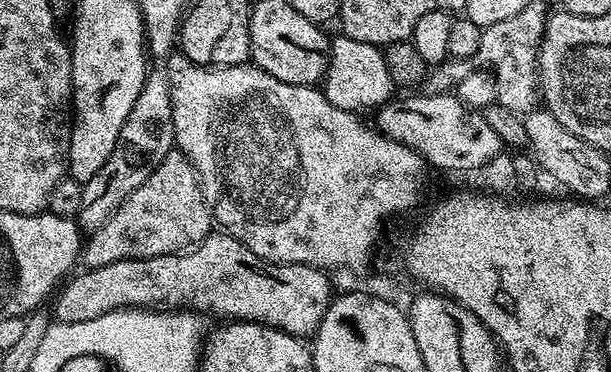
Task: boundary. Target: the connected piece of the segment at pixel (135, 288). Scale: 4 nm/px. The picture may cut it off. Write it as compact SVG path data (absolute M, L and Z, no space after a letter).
M223 231L210 232L207 237L183 252L158 255L156 258L138 258L133 261L122 259L121 262L109 263L97 269L85 268L83 272L76 278L73 276L65 280L62 288L55 294L57 297L54 317L59 324L97 319L103 313L115 309L189 310L199 311L201 314L225 313L228 316L225 318L228 319L255 321L269 325L272 329L282 329L294 337L308 339L320 326L322 315L328 310L328 303L334 296L327 272L312 265L278 265L274 261L263 261L238 238Z

